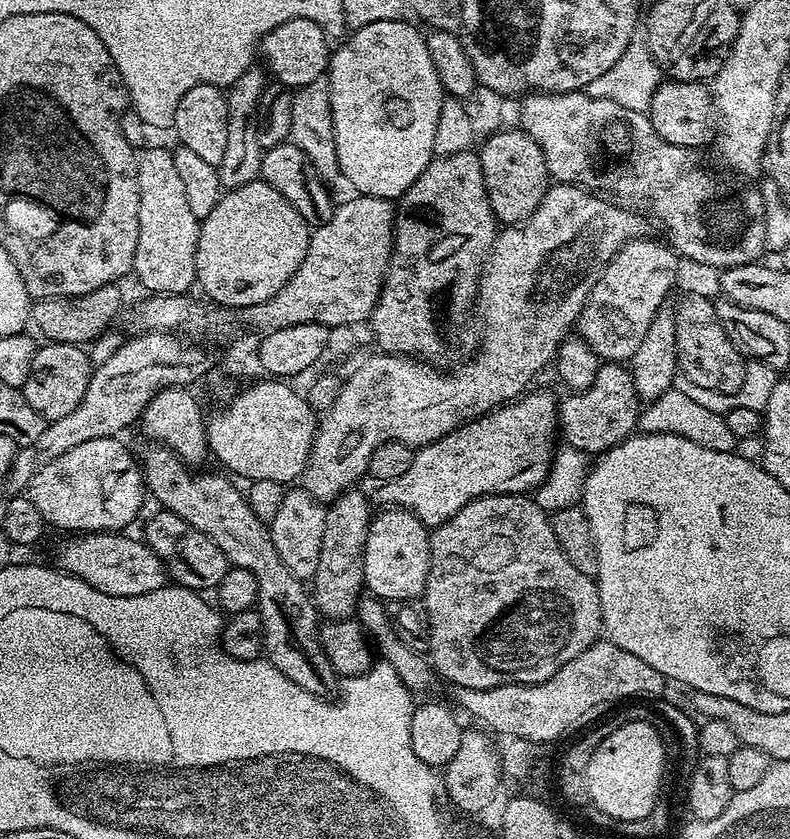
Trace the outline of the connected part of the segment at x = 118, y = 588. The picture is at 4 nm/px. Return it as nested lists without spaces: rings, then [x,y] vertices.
[[[89,532],[87,534],[76,534],[72,537],[66,538],[62,544],[56,548],[56,560],[54,560],[55,567],[60,571],[68,573],[69,576],[77,576],[82,582],[86,582],[90,586],[94,586],[94,590],[102,590],[102,594],[107,596],[137,596],[138,594],[150,594],[154,590],[165,587],[169,583],[170,577],[164,568],[164,564],[158,558],[158,554],[154,554],[154,550],[150,550],[150,546],[144,543],[143,539],[132,536],[124,536],[128,534],[121,534],[120,532]]]

